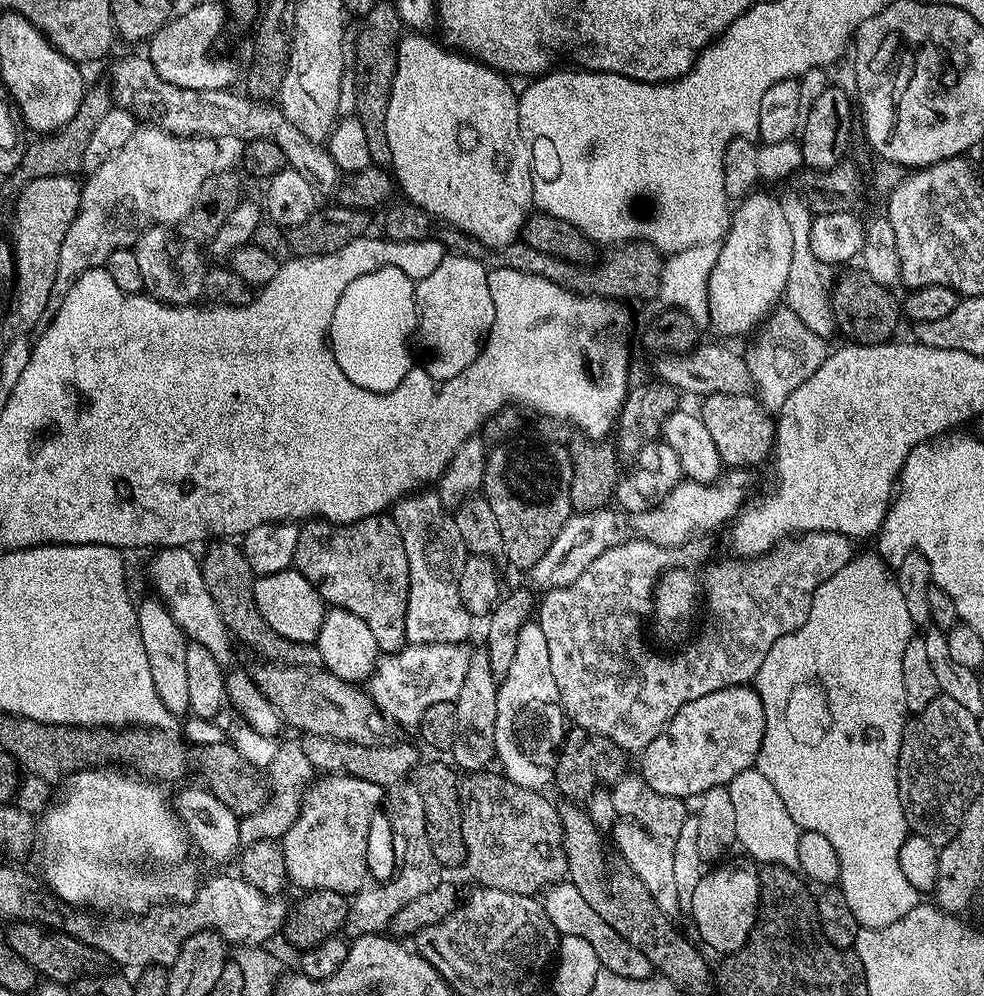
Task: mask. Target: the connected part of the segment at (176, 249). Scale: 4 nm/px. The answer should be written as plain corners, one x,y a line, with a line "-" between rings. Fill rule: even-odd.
168,226
147,228
134,247
138,254
138,266
142,270
144,292
152,299
164,304
192,306
199,301
196,299
204,296
206,263
204,264
199,250
196,249
199,247
185,240
179,231

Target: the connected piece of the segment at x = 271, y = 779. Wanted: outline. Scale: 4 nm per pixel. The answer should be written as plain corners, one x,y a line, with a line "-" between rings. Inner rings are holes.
281,739
278,743
274,760
270,762
266,769
266,783
269,791
268,801
254,814
241,819
241,845
247,846
263,840
283,841
285,834
290,830
290,826
294,826
294,822
300,813
300,806
304,803
306,788
300,785
300,780
309,779
308,781
311,781
313,776
314,769
310,766
310,761
306,758
299,739

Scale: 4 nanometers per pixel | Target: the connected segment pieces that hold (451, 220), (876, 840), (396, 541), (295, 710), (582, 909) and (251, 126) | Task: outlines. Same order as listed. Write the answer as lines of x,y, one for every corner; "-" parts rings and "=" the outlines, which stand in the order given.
408,34
396,46
396,73
384,123
395,183
411,203
456,231
465,232
485,249
505,248
521,239
524,224
534,208
530,154
520,133
517,89
512,89
495,68
452,50
444,52
443,46
430,37
=
864,552
853,555
852,561
838,574
826,578
822,586
812,596
810,614
798,630
778,638
774,646
770,646
770,654
766,654
766,662
758,670
754,687
760,695
761,702
766,706
768,727
766,729
766,756
768,761
759,765
759,770
763,777
778,790
778,797
786,806
787,813
790,814
794,822
805,832
817,832
823,834
834,846
838,854
840,863
840,878
838,887
841,894
846,898
850,910
854,910
854,918
861,928
881,928
890,926
890,922
898,922
898,918
906,918
914,906
921,903
922,896
906,882
906,874
902,874
900,865
900,851
904,845
905,838
908,837
908,823
902,810
902,802
898,794
896,785
896,763
898,762
898,750
904,726
909,719
910,713
907,708
906,689
903,686
902,658
906,651
907,643
914,636
914,625
910,618
910,610
902,598
902,590
898,590
895,571
880,556
875,556
872,552
=
391,515
367,516
349,524
311,519
300,524
294,567
318,590
325,605
358,614
374,633
381,653
399,652
406,644
408,575
402,535
=
264,662
261,665
261,668
251,669
250,675
262,694
277,709
285,725
290,724
305,735
330,737
338,741
354,742
356,745
374,746
383,741
385,717
379,712
367,691
356,689
359,687
355,683
338,678
323,666
283,662
=
570,882
553,884
543,893
542,903
550,922
560,936
586,938
586,942
594,946
594,954
598,954
598,962
603,971
613,972
631,980
647,980
653,975
654,969
646,954
642,954
642,950
630,946
630,942
622,939
606,922
606,918
602,918
602,914
597,914
590,906
590,902
582,898
578,886
=
144,54
124,56
113,66
110,91
113,101
137,121
151,122
175,136
210,136
217,142
223,141
223,136
233,136
239,142
269,140
282,150
285,165
308,177
321,193
335,193
341,183
342,173
327,147
321,141
306,138
275,103
254,100
247,94
239,96
236,90
227,88
199,92
174,86
174,82
166,82
154,70
152,61

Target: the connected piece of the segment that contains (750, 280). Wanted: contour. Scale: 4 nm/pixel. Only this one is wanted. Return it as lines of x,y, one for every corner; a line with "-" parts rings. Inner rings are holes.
761,190
753,191
735,205
732,214
732,224
728,227
728,233
724,236
724,239
720,244
718,262
708,279
708,314
710,317
710,324
713,324
713,326
724,336
744,336
747,332
750,332
750,334
755,333
768,316
775,311
781,301
785,299
788,290
790,262
794,262
794,234
792,233
792,221
786,218
786,210
779,199
776,201
770,193
760,191

